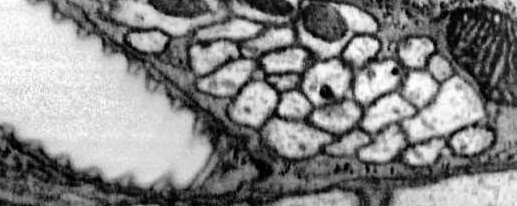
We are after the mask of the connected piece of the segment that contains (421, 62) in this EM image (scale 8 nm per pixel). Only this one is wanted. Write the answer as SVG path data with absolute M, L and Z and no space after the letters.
M427 36L407 38L399 44L399 62L405 68L425 68L429 56L435 52L435 42Z

